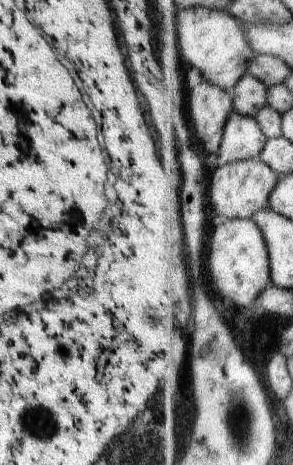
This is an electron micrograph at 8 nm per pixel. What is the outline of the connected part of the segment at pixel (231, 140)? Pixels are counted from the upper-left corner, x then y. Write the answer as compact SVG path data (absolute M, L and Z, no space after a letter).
M236 110L232 113L220 154L220 164L259 157L270 142L257 117Z

